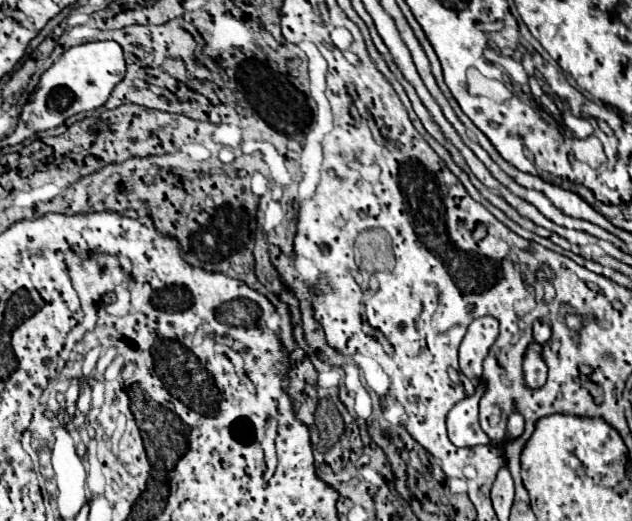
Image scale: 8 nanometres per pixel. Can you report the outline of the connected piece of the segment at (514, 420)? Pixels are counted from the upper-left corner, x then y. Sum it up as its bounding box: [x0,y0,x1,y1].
[507,413,525,441]

